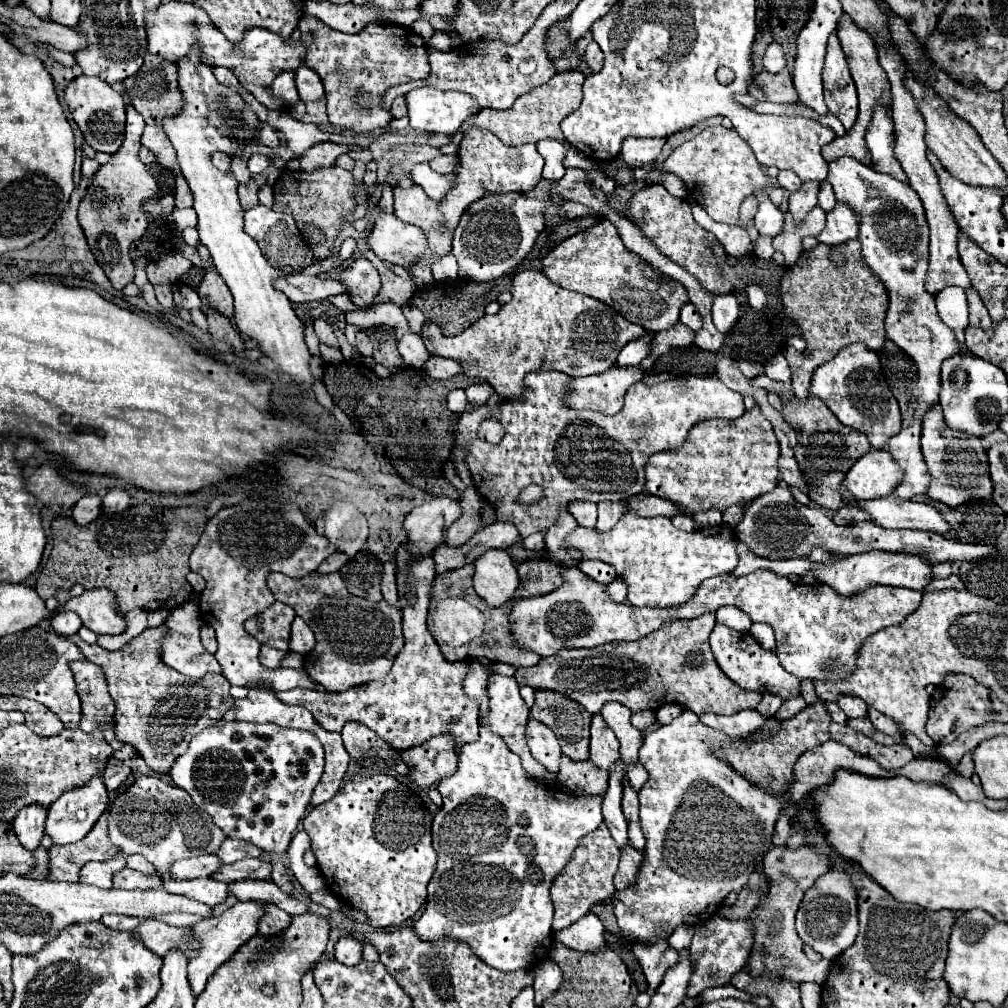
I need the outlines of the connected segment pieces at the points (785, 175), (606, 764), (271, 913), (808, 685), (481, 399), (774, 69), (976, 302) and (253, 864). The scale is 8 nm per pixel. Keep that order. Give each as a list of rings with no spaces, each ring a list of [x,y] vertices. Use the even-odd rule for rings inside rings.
[[[780,171],[776,179],[778,179],[780,187],[786,189],[786,191],[796,191],[796,189],[800,189],[800,185],[802,185],[800,177],[794,175],[794,171]]]
[[[600,715],[592,717],[590,729],[590,761],[600,769],[610,769],[618,757],[618,739]]]
[[[264,903],[262,907],[264,907],[264,915],[262,915],[260,925],[258,925],[260,935],[276,935],[276,933],[284,931],[290,925],[292,917],[286,911],[278,909],[272,903]]]
[[[808,679],[802,681],[802,691],[800,691],[800,695],[804,697],[804,701],[806,701],[808,705],[820,701],[820,697],[816,695],[816,689],[814,689],[814,681],[808,681]]]
[[[478,383],[478,385],[470,385],[470,387],[466,387],[466,395],[468,395],[468,399],[472,401],[472,403],[466,407],[466,411],[484,405],[486,399],[488,399],[492,393],[494,393],[494,389],[490,387],[490,383]]]
[[[770,43],[764,55],[764,69],[770,73],[780,73],[786,67],[786,59],[782,47],[778,43]]]
[[[970,287],[970,289],[966,289],[966,297],[968,297],[968,305],[970,305],[970,325],[978,327],[978,329],[984,329],[984,331],[992,331],[994,323],[988,315],[980,295]]]
[[[242,859],[230,865],[222,865],[216,873],[212,873],[212,879],[222,883],[236,883],[244,879],[268,879],[268,877],[270,863],[262,859]]]

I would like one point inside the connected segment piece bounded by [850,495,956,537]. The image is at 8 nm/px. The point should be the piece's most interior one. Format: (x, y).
(890, 512)

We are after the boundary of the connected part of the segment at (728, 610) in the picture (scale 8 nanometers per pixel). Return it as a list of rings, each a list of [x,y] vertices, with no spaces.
[[[720,607],[720,611],[716,611],[716,623],[722,623],[736,631],[748,631],[752,619],[748,619],[748,615],[736,607]]]

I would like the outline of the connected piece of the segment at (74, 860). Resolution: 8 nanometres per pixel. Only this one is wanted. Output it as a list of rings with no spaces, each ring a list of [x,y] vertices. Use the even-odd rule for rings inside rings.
[[[106,813],[100,817],[92,831],[68,845],[50,847],[50,879],[54,881],[78,881],[78,871],[88,861],[108,861],[116,855],[116,847],[106,833]]]

